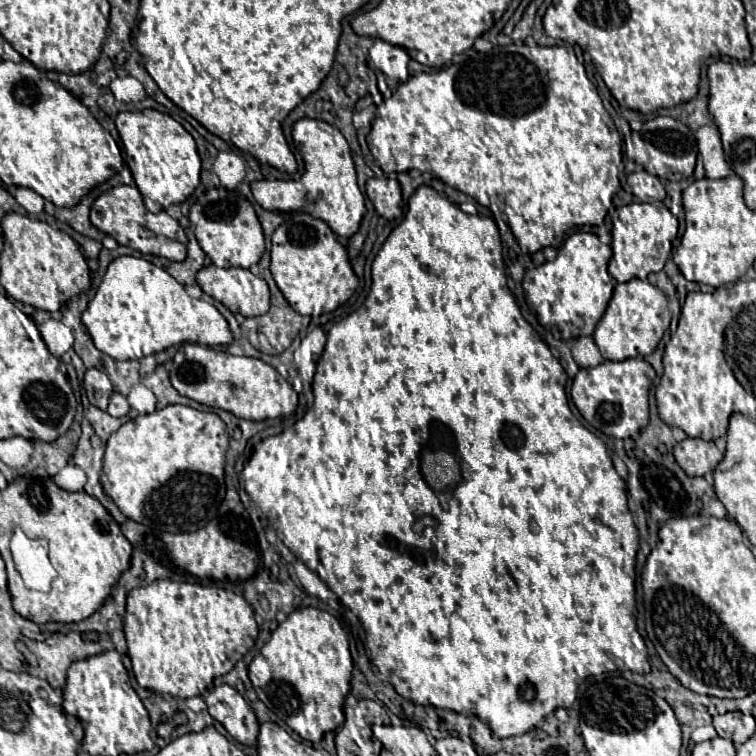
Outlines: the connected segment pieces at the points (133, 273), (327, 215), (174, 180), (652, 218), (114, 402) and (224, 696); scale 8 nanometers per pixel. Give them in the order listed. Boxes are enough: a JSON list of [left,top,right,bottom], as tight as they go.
[[82,255,232,361],[250,119,366,237],[116,109,202,213],[608,203,678,281],[106,393,130,417],[204,685,258,745]]

